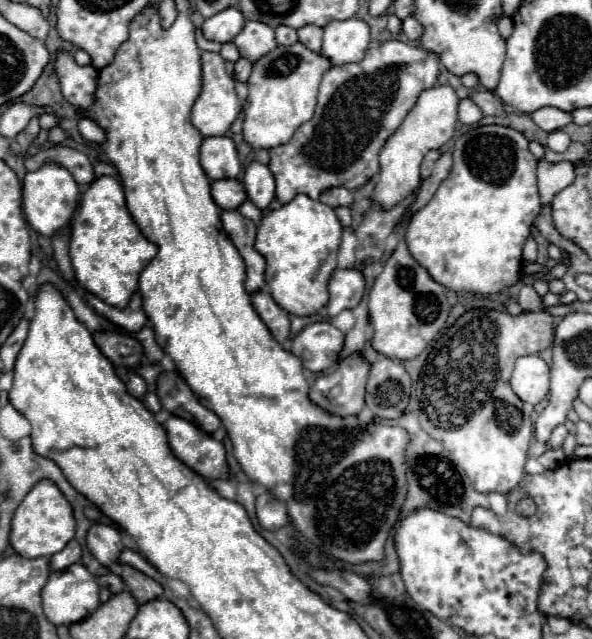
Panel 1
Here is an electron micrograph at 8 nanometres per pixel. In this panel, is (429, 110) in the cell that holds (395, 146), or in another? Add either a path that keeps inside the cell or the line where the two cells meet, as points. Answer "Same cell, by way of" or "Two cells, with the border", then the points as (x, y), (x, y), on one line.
Same cell, by way of (411, 128)

